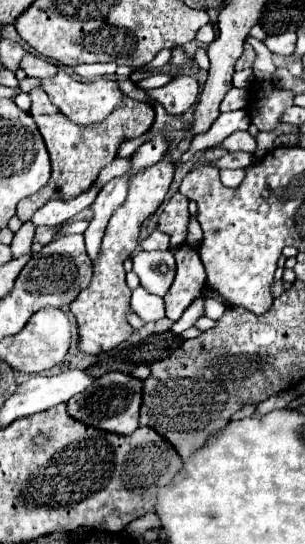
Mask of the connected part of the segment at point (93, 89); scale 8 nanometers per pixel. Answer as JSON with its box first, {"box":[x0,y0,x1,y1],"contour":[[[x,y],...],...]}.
{"box":[41,67,119,125],"contour":[[[61,67],[55,77],[41,79],[41,89],[49,95],[51,103],[73,123],[77,125],[91,125],[103,121],[115,107],[119,107],[119,87],[111,79],[97,79],[97,81],[75,81],[69,73],[65,73]]]}

